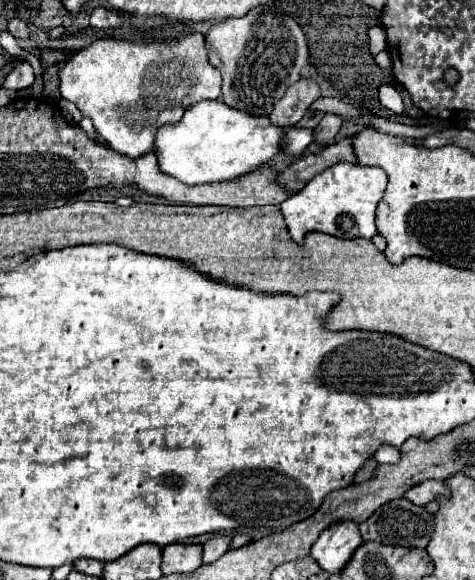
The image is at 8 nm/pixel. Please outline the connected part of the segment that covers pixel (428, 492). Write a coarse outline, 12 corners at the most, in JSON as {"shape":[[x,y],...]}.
{"shape":[[424,481],[406,491],[414,505],[448,497],[444,481]]}

